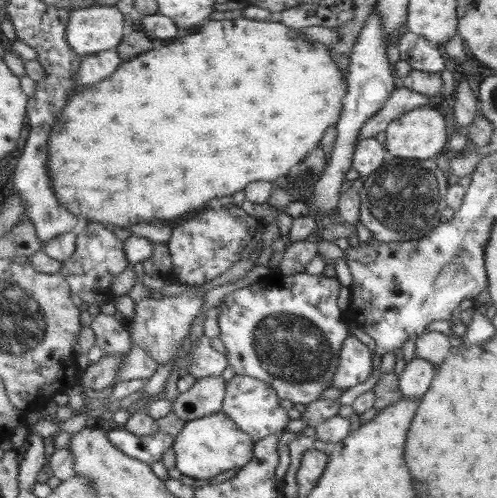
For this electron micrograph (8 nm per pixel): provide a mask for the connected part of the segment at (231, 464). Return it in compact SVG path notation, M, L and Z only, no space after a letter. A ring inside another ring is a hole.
M218 412L186 422L173 448L177 452L177 468L183 475L206 480L208 476L244 467L248 460L252 461L252 448L255 447L249 434L239 428L228 415Z

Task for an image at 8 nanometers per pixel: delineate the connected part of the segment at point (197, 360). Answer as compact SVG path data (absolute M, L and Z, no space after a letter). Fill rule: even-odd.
M206 335L199 338L198 344L189 352L187 360L189 361L189 372L196 378L221 376L229 365L227 356L216 351L210 345L210 337Z

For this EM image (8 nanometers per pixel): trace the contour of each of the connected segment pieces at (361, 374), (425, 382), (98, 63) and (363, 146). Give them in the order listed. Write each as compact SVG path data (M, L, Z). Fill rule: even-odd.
M350 333L342 343L332 386L347 390L369 378L373 372L371 354L368 346Z
M418 356L404 364L405 369L399 374L398 384L402 399L420 401L431 386L435 368L431 362Z
M117 49L84 57L76 85L82 89L89 84L102 82L115 74L123 62L122 55Z
M375 137L363 138L356 143L352 168L359 172L362 178L369 177L382 166L387 150Z

